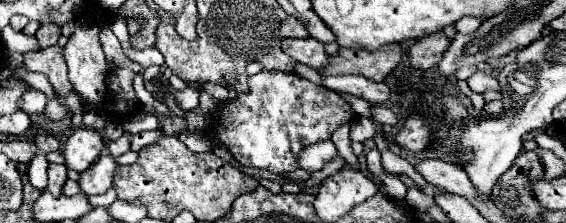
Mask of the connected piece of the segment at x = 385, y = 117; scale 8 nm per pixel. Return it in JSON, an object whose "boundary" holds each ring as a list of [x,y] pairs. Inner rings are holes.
{"boundary":[[[374,105],[374,107],[372,107],[372,115],[374,115],[374,119],[376,119],[378,123],[382,123],[382,125],[390,125],[390,127],[398,127],[398,125],[400,125],[398,115],[396,115],[392,109],[388,109],[388,107]]]}

